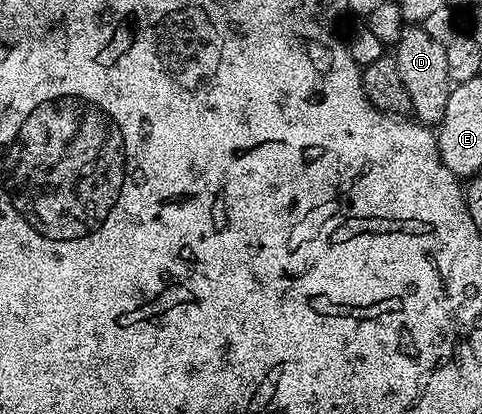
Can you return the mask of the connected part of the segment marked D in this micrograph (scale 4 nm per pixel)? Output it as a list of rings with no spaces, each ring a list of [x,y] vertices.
[[[408,25],[394,45],[394,58],[398,65],[398,73],[402,77],[402,85],[406,85],[406,93],[410,93],[415,122],[425,125],[440,124],[446,113],[448,94],[454,86],[451,77],[448,76],[444,44],[430,33],[426,33],[424,26]]]

